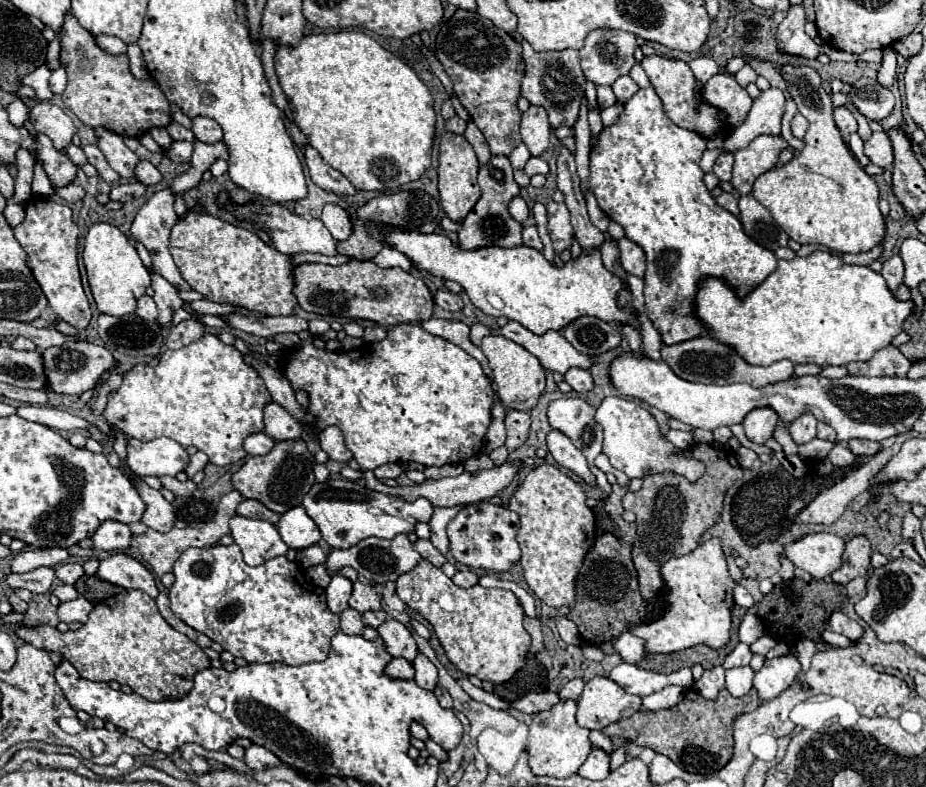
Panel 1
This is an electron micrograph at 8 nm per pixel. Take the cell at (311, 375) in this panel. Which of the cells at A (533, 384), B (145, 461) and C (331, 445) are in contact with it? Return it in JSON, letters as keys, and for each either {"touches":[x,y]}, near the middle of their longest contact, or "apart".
{"A":{"touches":[493,386]},"B":"apart","C":{"touches":[343,437]}}

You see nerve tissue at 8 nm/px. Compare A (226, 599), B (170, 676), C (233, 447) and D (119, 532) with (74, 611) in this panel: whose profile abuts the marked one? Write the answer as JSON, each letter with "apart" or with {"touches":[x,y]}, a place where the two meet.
{"A":"apart","B":{"touches":[89,614]},"C":"apart","D":"apart"}

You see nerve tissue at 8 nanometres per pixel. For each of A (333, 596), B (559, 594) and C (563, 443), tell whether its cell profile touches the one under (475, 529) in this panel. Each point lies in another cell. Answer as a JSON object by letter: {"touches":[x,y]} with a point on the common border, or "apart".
{"A":"apart","B":{"touches":[518,530]},"C":"apart"}

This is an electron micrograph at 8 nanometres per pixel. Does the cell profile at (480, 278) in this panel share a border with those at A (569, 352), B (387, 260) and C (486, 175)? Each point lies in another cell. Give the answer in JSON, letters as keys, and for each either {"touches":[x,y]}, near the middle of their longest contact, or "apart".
{"A":{"touches":[531,330]},"B":{"touches":[403,253]},"C":{"touches":[487,246]}}

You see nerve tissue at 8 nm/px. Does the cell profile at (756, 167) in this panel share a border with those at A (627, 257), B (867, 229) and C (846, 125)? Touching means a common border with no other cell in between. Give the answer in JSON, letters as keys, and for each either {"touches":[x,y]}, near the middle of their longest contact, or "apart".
{"A":"apart","B":{"touches":[759,176]},"C":"apart"}

